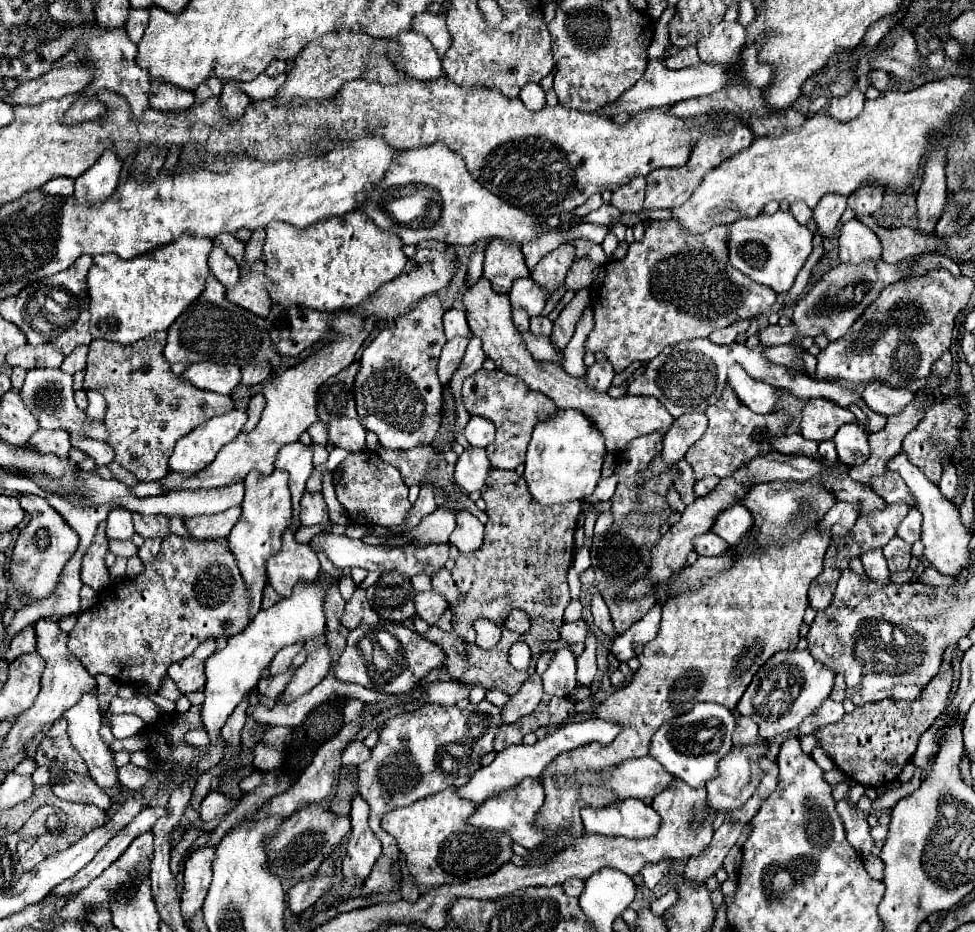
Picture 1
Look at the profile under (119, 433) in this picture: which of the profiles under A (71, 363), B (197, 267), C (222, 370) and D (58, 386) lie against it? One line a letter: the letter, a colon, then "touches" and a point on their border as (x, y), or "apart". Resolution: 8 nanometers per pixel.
A: touches (87, 357)
B: touches (130, 343)
C: touches (203, 388)
D: touches (107, 431)

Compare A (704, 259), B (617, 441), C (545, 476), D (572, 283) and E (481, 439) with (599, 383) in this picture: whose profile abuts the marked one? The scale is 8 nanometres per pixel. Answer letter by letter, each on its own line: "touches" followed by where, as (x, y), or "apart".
A: touches (612, 365)
B: touches (593, 387)
C: apart
D: apart
E: apart

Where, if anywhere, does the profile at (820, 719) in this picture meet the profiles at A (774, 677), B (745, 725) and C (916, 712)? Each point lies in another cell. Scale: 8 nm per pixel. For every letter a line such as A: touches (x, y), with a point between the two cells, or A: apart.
A: touches (812, 712)
B: apart
C: touches (828, 723)

